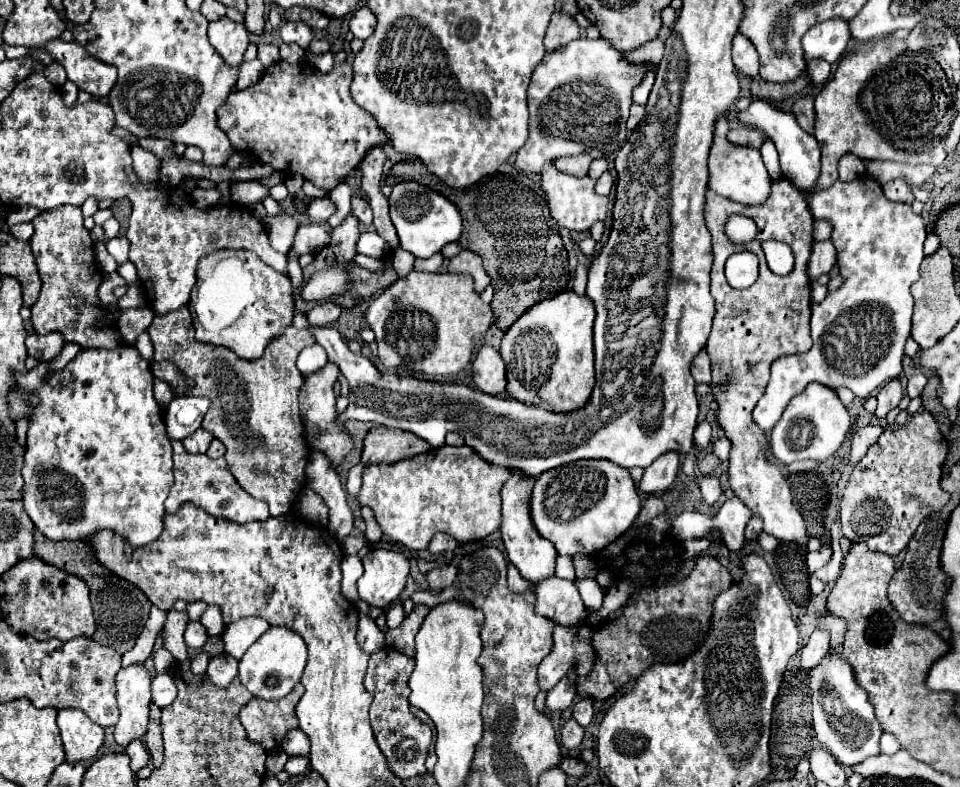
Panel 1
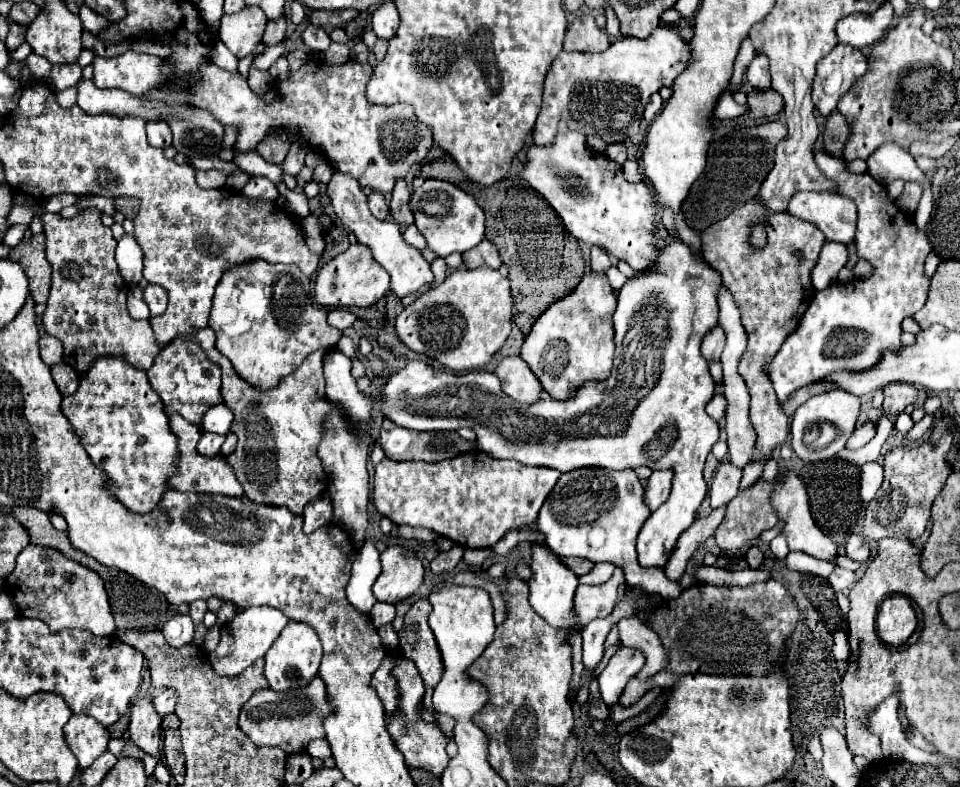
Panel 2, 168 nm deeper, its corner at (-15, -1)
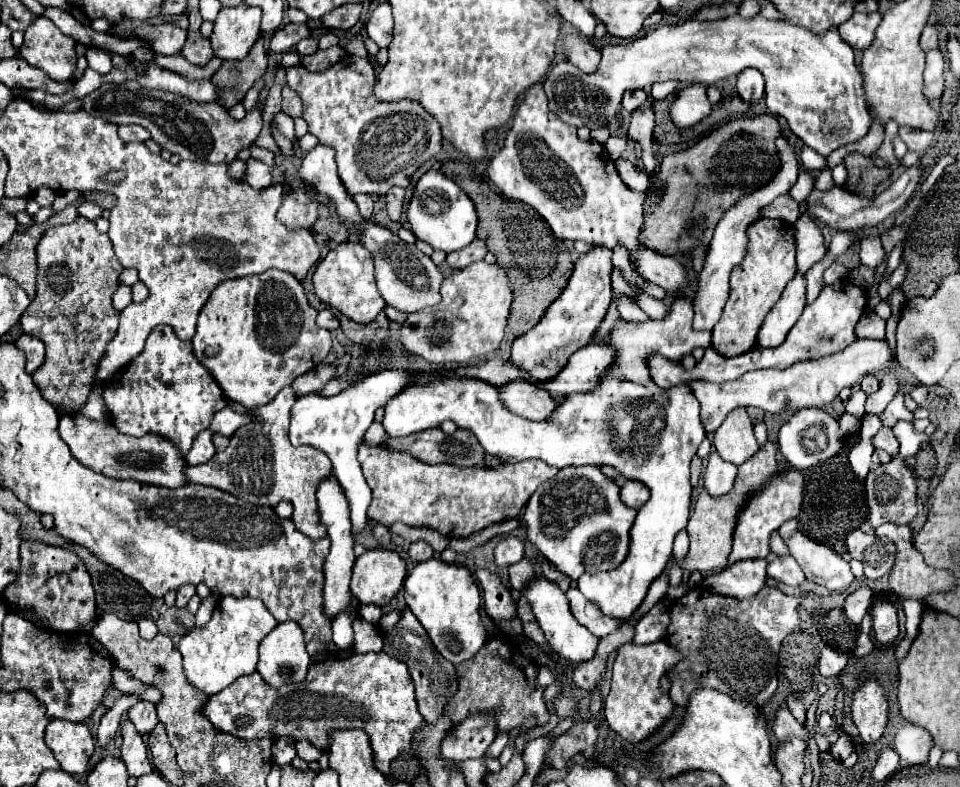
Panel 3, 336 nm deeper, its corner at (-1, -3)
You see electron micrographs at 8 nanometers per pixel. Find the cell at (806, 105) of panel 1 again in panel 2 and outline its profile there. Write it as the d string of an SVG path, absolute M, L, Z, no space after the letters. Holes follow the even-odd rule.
M835 110L830 118L824 120L824 126L822 126L824 148L828 152L834 152L834 154L842 156L842 146L844 146L848 136L850 136L850 128L848 128L845 118Z

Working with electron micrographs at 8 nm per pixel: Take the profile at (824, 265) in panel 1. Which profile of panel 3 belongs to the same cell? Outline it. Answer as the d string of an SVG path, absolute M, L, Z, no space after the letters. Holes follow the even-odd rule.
M800 214L792 226L794 226L794 238L796 238L798 272L806 274L826 254L824 236L820 226L808 214L806 216Z

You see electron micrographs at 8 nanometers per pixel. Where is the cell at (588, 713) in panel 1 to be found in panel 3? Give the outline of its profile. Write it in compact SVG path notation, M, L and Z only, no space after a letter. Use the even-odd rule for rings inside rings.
M668 600L656 604L638 624L636 624L636 644L650 644L660 638L664 638L666 628L670 624L670 612L668 612Z

